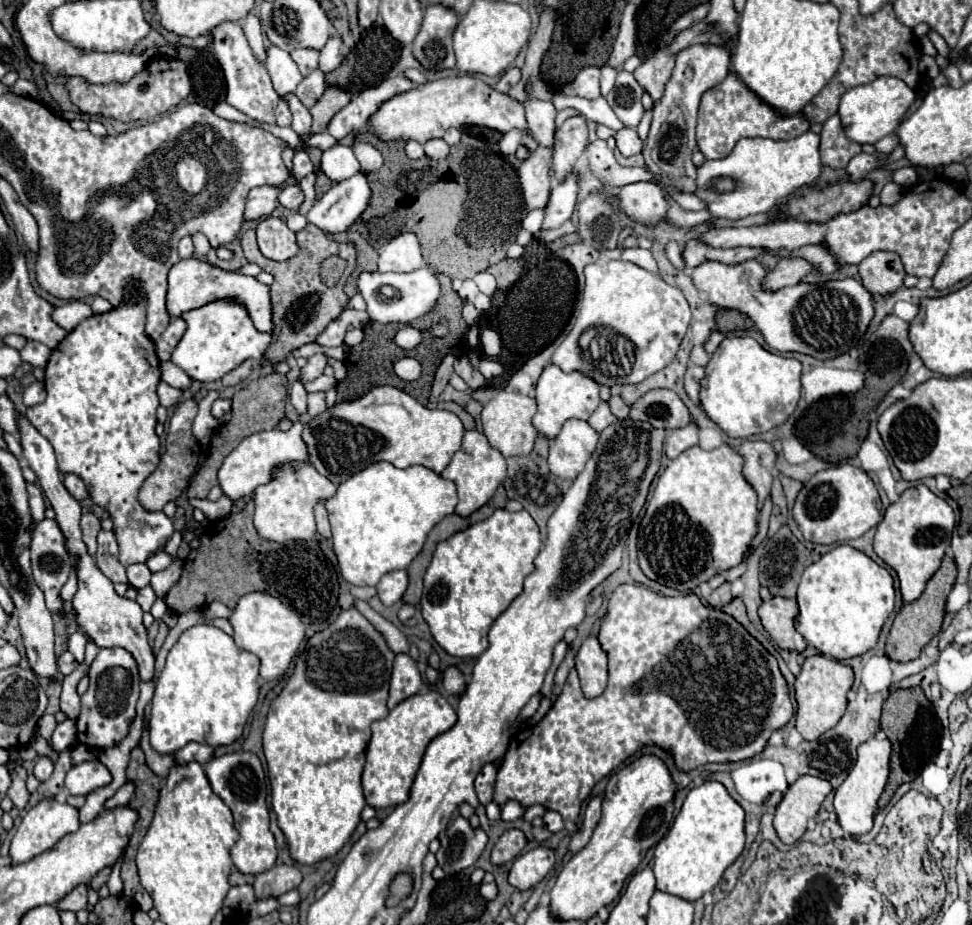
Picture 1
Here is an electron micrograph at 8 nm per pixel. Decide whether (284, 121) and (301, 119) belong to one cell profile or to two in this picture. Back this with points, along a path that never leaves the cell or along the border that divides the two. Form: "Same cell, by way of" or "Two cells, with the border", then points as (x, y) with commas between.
Two cells, with the border (280, 100), (283, 100), (288, 105), (289, 111), (291, 112), (291, 126)

